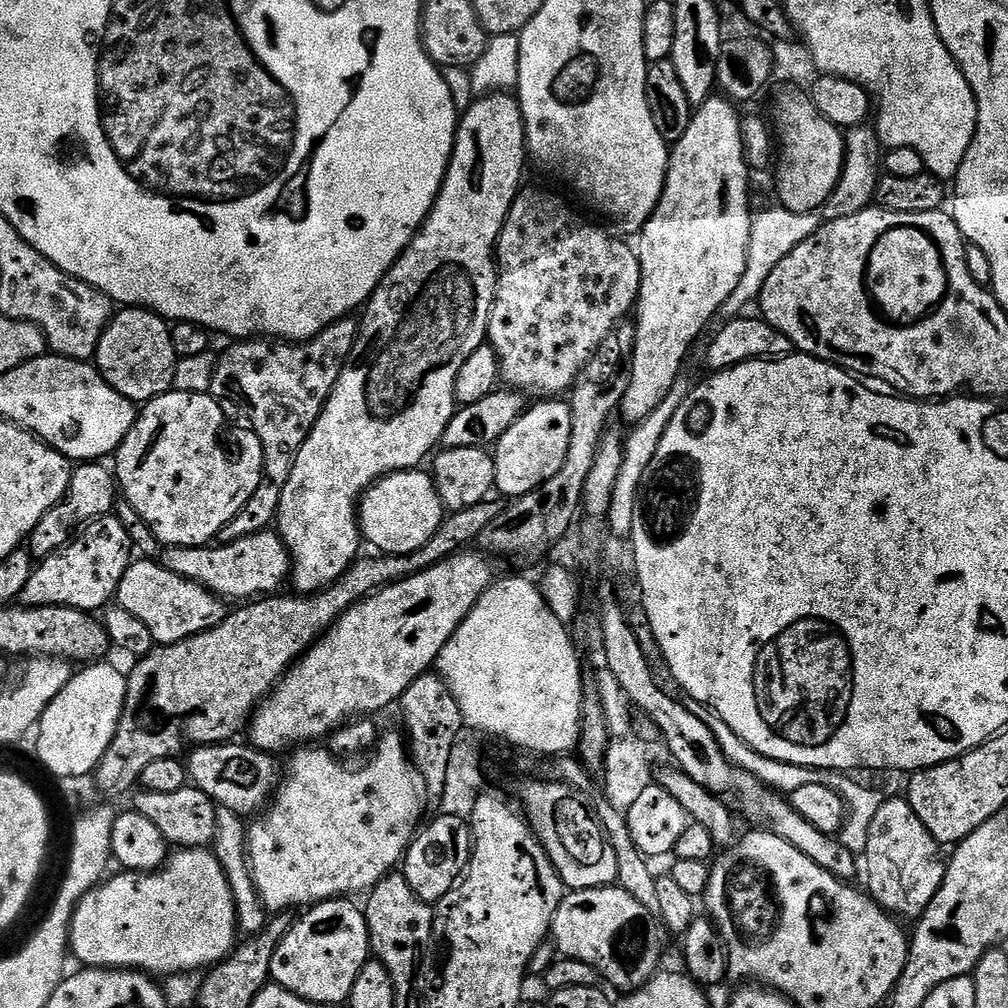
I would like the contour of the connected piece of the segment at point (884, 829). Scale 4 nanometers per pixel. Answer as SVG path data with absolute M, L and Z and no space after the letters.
M885 799L881 803L868 827L866 852L869 855L867 891L871 899L885 912L897 917L920 917L942 886L946 856L940 853L942 845L926 826L922 826L922 818L914 814L907 799Z

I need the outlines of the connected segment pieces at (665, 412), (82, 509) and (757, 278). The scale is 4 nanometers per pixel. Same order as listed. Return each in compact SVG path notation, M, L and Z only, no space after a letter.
M681 374L674 382L670 394L666 394L666 398L662 398L662 402L658 402L655 410L631 429L632 434L624 447L624 462L614 488L612 506L608 515L608 531L613 541L615 539L624 540L624 542L631 541L632 527L634 526L634 506L636 505L636 495L640 492L642 478L658 450L658 442L662 442L666 426L670 426L674 414L678 414L678 406L682 406L682 402L686 402L686 398L691 394L693 387L694 380L691 380L688 374Z
M84 462L73 471L64 499L46 513L26 541L27 551L37 561L46 559L49 554L57 552L59 548L69 543L73 539L72 531L75 528L83 529L93 522L100 521L104 516L113 515L118 499L118 485L113 469L103 468L104 466L100 462Z
M775 206L768 208L765 212L757 211L752 218L752 229L750 230L750 250L746 258L746 274L742 274L742 282L738 282L738 290L726 298L722 309L723 315L728 318L736 318L748 303L759 301L762 286L766 286L766 278L774 274L774 266L782 262L806 238L810 238L822 227L822 220L816 212L792 212L789 208Z

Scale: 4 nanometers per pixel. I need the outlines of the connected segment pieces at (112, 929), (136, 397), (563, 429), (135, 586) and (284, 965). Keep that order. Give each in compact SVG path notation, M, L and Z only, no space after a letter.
M203 847L186 848L177 851L177 853L177 856L175 853L175 855L157 871L147 874L120 874L124 876L116 876L113 880L111 880L111 878L105 879L99 887L82 898L73 916L70 947L71 955L73 957L76 955L77 958L84 963L81 965L87 966L89 969L124 970L120 968L128 968L127 970L139 970L145 974L155 974L157 977L167 978L176 975L176 973L199 973L201 970L211 969L213 966L219 965L232 955L238 944L238 939L236 940L238 925L235 896L227 880L227 874L223 872L223 867L216 857L215 851Z
M125 307L113 315L102 334L94 364L118 394L143 406L172 388L177 359L169 321L147 308Z
M546 398L527 409L502 434L502 438L494 445L496 458L495 491L504 496L519 498L527 496L541 488L558 470L562 470L562 462L566 462L566 454L570 446L570 410L568 404L560 398Z
M147 558L137 559L126 570L118 586L115 599L119 607L130 610L147 626L157 645L178 644L191 636L200 635L218 627L226 617L226 604L208 589L192 580L174 574L163 563Z
M337 898L309 907L301 915L305 916L285 931L272 955L270 976L275 983L318 1006L345 1003L351 997L354 982L370 959L370 945L365 913L348 903L352 902Z

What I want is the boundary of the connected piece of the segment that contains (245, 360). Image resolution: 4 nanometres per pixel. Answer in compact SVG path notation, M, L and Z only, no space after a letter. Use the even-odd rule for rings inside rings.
M345 318L322 330L312 340L285 342L275 338L253 338L233 343L219 353L211 395L221 402L233 400L252 415L251 431L262 442L264 451L263 484L242 511L220 531L219 539L241 540L273 527L282 490L290 482L294 462L324 412L324 403L336 389L340 369L348 363L356 345L358 324Z

